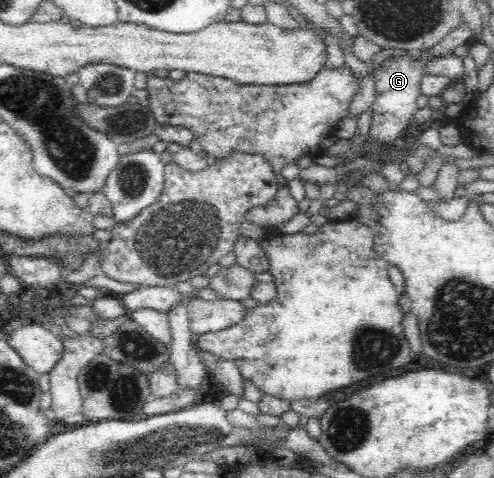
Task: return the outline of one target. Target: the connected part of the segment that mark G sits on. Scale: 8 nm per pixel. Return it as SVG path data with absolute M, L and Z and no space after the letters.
M461 17L458 27L446 33L442 41L432 45L430 49L420 49L416 55L408 51L405 55L392 55L387 57L375 73L376 99L374 100L371 111L372 121L369 130L369 140L377 142L379 145L387 143L393 144L403 140L402 132L409 127L418 109L416 98L421 94L420 80L428 73L425 73L425 65L438 56L454 54L454 49L458 45L470 44L473 42L472 30L469 23Z

